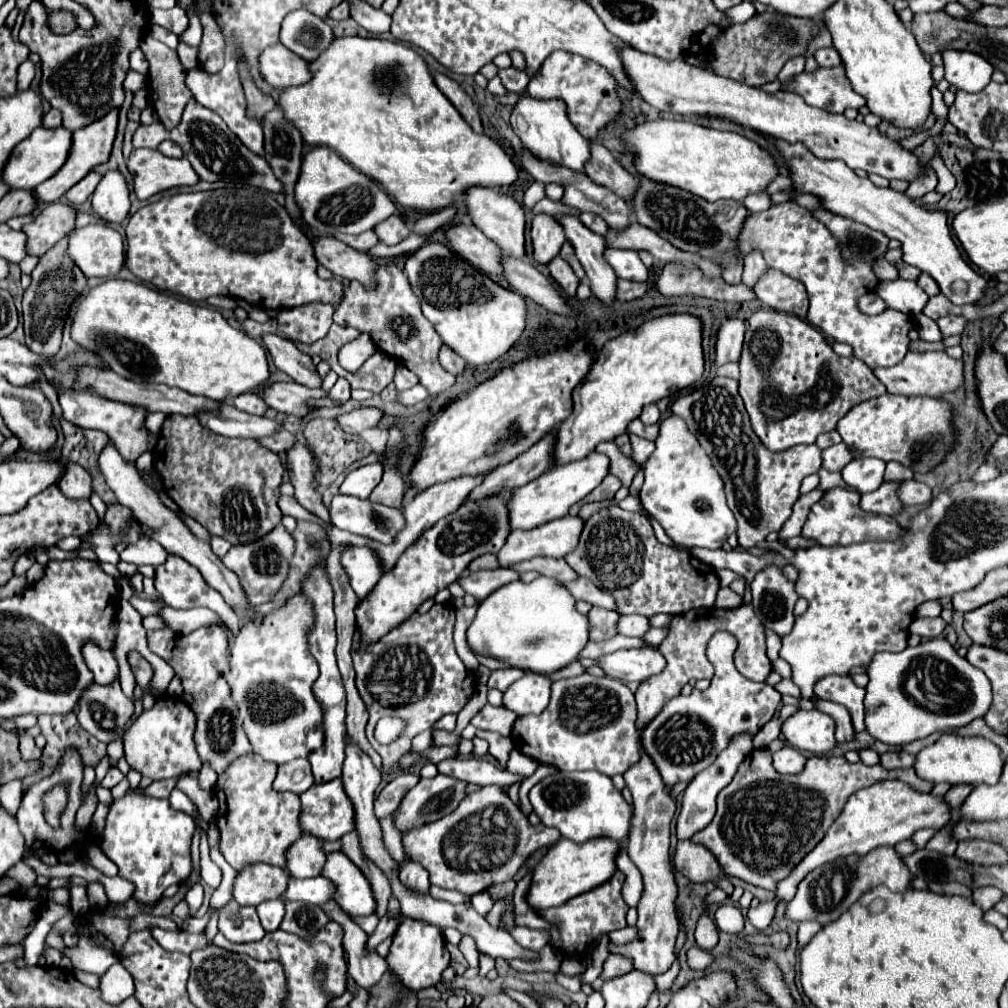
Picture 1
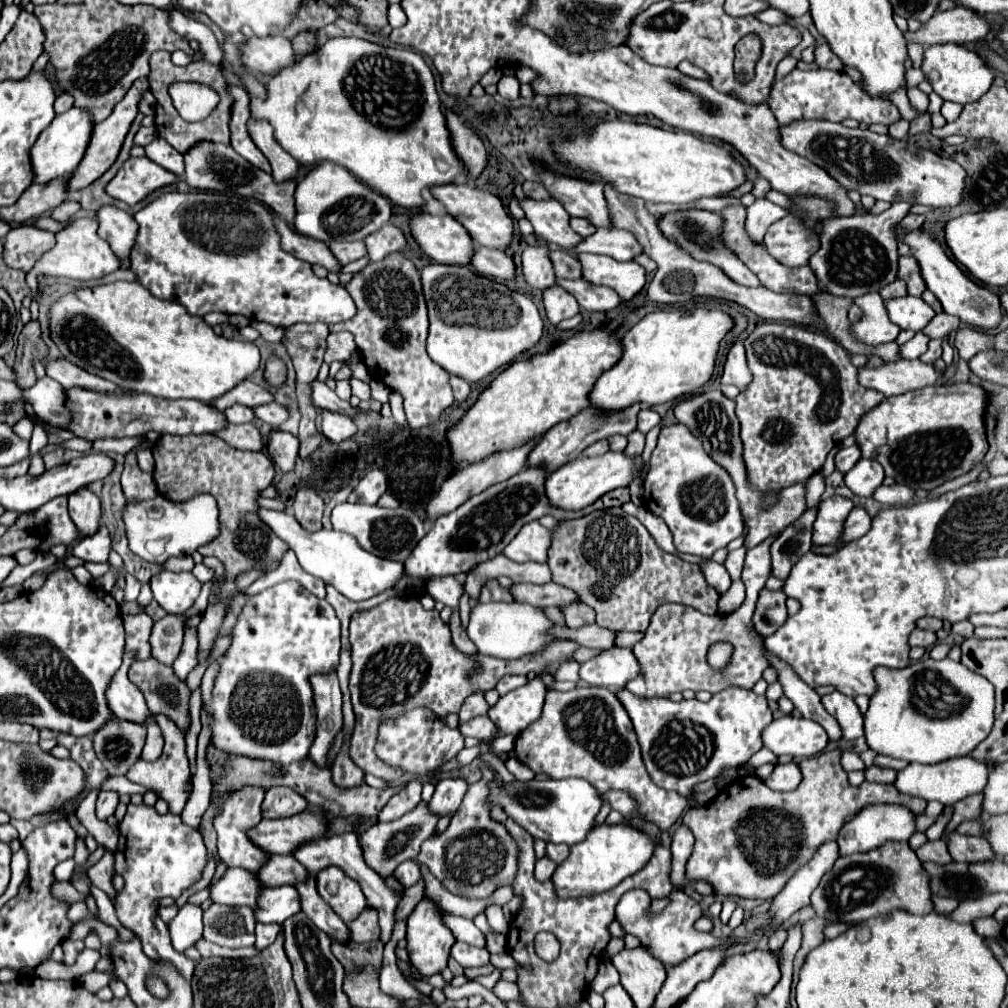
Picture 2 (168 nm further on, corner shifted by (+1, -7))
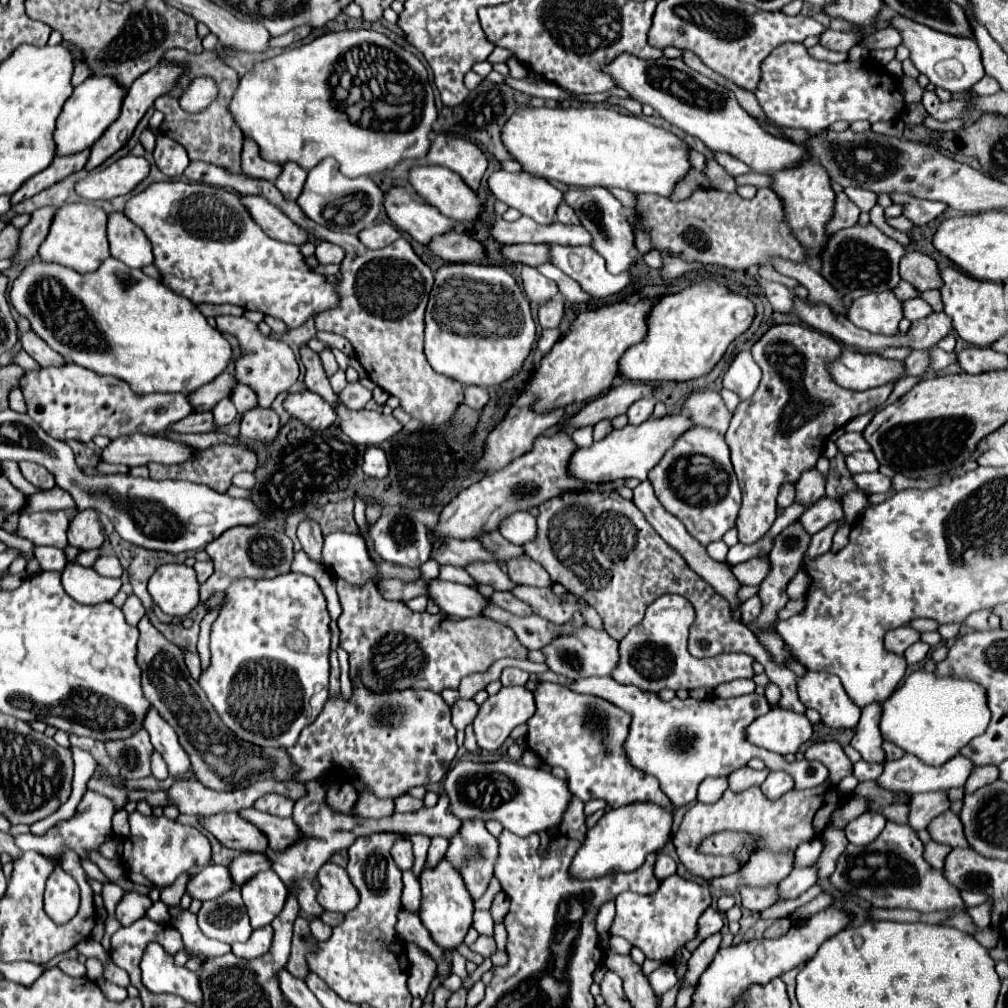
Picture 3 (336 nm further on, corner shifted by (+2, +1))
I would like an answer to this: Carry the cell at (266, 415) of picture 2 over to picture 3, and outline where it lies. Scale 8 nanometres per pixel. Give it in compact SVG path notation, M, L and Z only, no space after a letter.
M235 385L231 401L235 403L239 413L245 413L247 409L255 409L257 407L257 395L247 385Z

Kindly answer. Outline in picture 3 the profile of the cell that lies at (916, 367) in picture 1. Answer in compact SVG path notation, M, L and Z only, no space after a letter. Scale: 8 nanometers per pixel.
M845 347L841 359L831 363L829 371L837 385L853 391L863 391L901 379L905 375L905 363Z

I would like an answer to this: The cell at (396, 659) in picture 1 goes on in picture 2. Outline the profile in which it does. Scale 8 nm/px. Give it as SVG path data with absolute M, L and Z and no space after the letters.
M398 597L390 599L370 611L358 611L350 617L350 647L352 647L352 673L350 673L350 693L352 693L352 705L356 713L356 725L350 737L350 759L366 773L372 773L376 777L386 779L392 785L400 785L404 779L404 773L394 773L394 769L386 769L378 757L374 757L374 741L378 735L378 725L384 719L396 717L402 711L410 711L414 707L428 707L438 717L446 717L446 713L458 713L464 699L476 691L486 693L496 685L496 681L510 673L510 675L528 675L528 673L540 673L544 667L554 673L566 657L578 649L574 643L550 643L538 653L532 653L530 657L524 655L520 659L494 659L488 655L464 655L458 651L452 643L448 623L444 623L436 609L426 611L422 609L418 597Z

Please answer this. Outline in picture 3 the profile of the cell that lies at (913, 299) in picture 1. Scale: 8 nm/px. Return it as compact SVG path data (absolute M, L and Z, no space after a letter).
M913 297L909 301L903 301L903 313L905 319L907 317L927 317L931 313L931 305L927 301L923 301L921 297Z

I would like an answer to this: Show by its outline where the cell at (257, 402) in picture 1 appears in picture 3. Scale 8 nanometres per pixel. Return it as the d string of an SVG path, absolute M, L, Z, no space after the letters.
M223 399L223 401L219 401L213 407L213 415L215 415L215 423L217 425L229 425L235 419L237 409L235 409L235 405L233 405L231 399Z

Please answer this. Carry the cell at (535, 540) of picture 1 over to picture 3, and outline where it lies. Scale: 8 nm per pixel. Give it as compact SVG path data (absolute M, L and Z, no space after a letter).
M513 513L501 523L499 533L513 545L525 545L537 537L537 521L531 513Z

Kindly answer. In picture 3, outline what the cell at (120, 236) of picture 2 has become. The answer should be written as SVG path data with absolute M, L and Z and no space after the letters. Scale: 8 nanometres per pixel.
M109 213L107 223L111 255L129 267L145 267L153 263L151 243L145 233L125 217L125 213Z

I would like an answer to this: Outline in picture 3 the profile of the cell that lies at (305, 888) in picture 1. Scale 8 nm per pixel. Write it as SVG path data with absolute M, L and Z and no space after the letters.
M273 871L257 873L241 887L253 929L269 925L283 909L289 889Z

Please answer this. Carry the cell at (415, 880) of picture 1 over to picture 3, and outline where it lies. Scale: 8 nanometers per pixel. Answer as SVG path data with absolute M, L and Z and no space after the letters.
M409 839L397 841L393 845L393 849L391 849L391 855L393 855L393 859L395 859L395 863L397 863L397 867L401 871L407 871L407 869L413 867L415 857L413 857L413 849L411 849L411 841Z

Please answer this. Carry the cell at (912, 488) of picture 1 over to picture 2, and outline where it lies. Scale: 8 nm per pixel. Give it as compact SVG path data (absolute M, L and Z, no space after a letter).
M894 483L890 487L880 485L874 491L872 497L876 501L880 501L882 505L892 505L894 507L894 505L908 505L912 501L912 497L914 497L914 491L910 487L906 487L906 485L898 485L898 483Z

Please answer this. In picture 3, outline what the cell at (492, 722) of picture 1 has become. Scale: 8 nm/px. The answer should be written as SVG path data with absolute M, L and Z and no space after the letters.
M459 699L455 707L451 707L451 713L453 713L453 725L455 729L465 729L467 725L473 723L473 719L477 717L477 711L479 711L479 705L475 701L463 701Z

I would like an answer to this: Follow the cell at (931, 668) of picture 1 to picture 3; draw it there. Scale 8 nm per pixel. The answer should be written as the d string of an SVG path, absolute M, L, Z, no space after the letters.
M913 671L897 691L881 703L879 731L885 741L919 757L927 765L943 765L973 737L985 733L991 713L981 685L961 677L935 677L933 671Z

